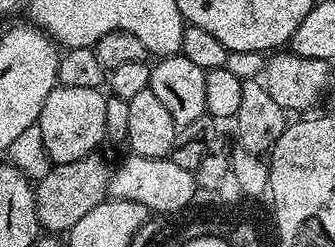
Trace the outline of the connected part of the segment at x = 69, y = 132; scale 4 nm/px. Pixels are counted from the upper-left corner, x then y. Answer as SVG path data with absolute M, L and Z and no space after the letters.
M56 85L55 89L45 96L45 104L41 107L38 125L41 136L45 136L45 148L49 152L52 163L81 160L81 156L96 153L99 145L104 145L105 132L105 104L107 98L102 89L93 88L65 88Z

